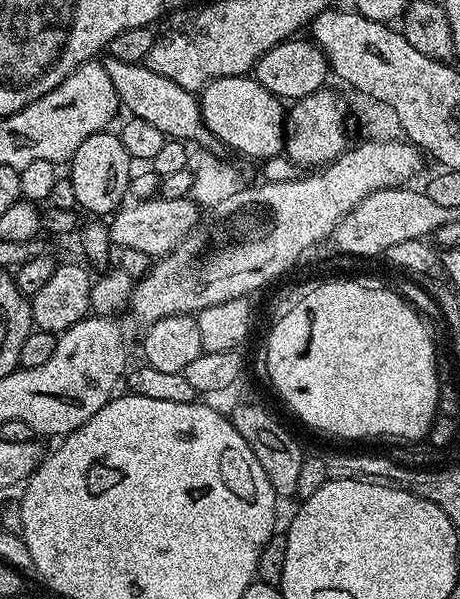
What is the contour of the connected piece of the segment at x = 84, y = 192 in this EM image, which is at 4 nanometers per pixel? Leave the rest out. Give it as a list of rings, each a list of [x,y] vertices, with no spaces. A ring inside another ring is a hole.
[[[104,132],[89,136],[89,140],[85,140],[69,159],[70,166],[73,192],[77,192],[79,206],[87,209],[91,216],[110,216],[124,205],[133,177],[133,160],[129,152],[125,152],[125,144],[121,144],[118,133]]]

